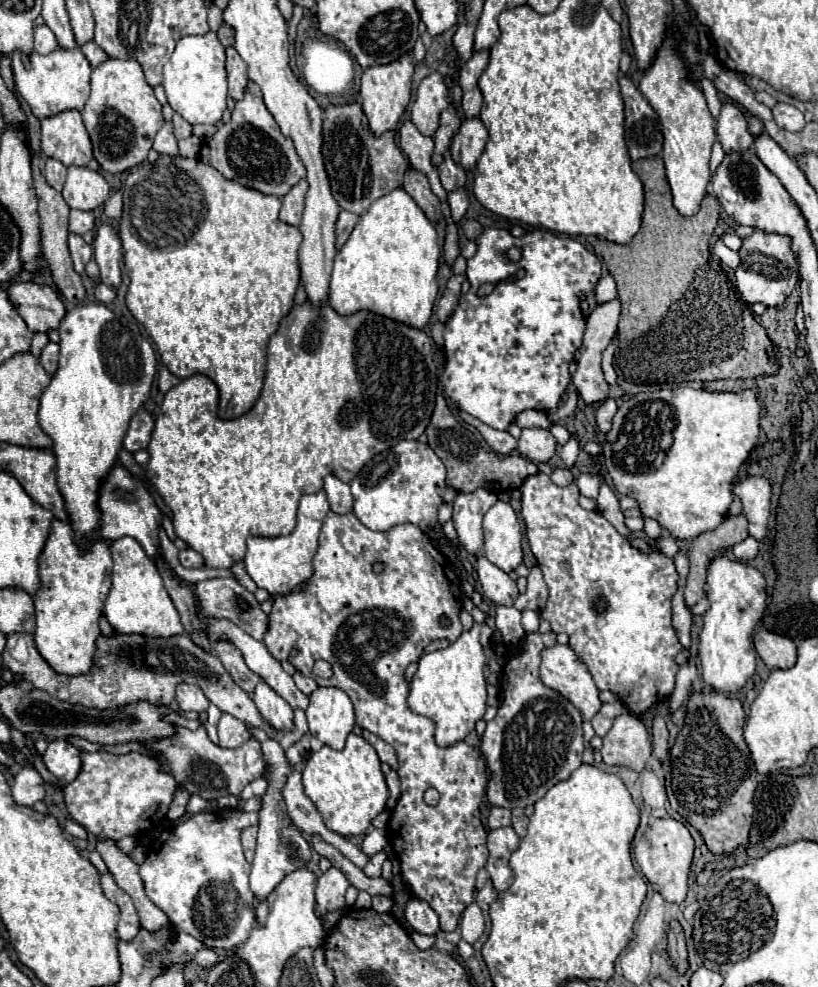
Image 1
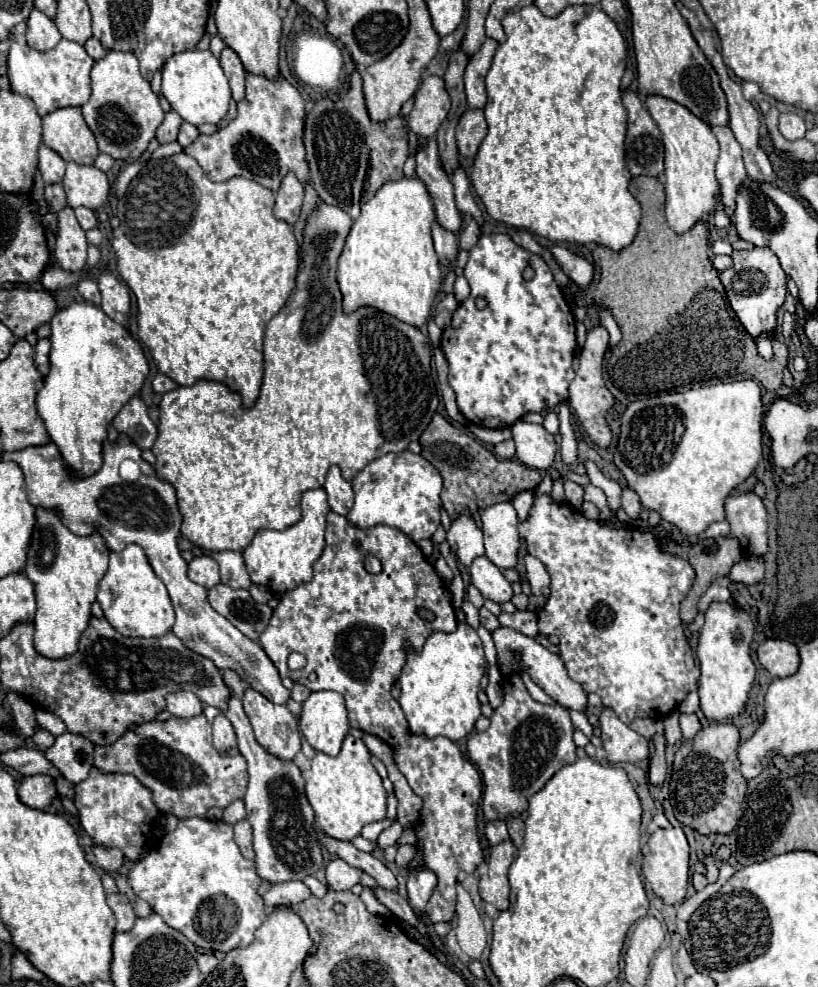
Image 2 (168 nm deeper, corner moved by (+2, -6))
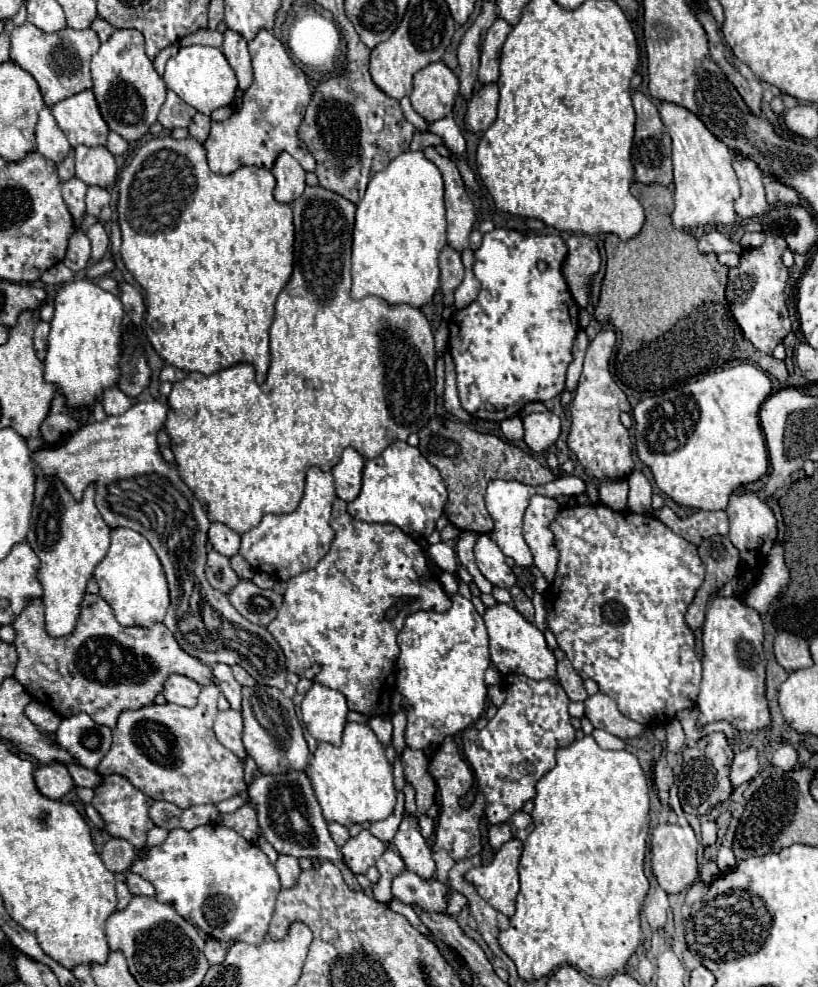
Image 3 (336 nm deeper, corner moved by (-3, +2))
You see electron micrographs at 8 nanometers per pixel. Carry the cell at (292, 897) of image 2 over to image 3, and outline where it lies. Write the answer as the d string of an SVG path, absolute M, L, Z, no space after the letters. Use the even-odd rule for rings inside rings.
M281 855L277 857L275 861L275 869L281 877L281 887L289 889L295 885L295 881L299 879L299 873L301 873L301 867L299 867L299 859L297 857L291 857L291 855Z

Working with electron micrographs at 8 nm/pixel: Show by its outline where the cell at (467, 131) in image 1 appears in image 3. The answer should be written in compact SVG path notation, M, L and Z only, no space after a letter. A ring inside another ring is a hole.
M487 83L467 103L465 123L469 131L485 131L497 117L497 103L499 103L499 87L497 83Z

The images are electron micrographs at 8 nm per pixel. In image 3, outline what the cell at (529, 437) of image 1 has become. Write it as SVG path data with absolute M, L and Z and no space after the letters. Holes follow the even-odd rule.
M553 411L523 417L525 443L533 453L545 453L559 437L559 417Z

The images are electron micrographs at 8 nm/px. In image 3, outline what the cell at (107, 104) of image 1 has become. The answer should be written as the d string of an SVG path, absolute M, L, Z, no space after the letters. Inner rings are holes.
M115 29L115 33L105 43L101 43L99 51L93 55L91 75L93 75L93 93L109 129L119 133L125 141L135 141L143 137L149 131L149 125L157 121L157 113L165 103L165 93L167 93L163 79L157 75L151 59L145 55L143 35L137 29Z

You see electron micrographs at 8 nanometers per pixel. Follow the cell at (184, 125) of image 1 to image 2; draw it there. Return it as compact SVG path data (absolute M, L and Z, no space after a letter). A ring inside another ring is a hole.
M182 123L182 125L180 125L180 131L178 131L178 143L180 143L182 147L188 147L198 135L200 135L200 133L198 133L198 129L196 129L194 125Z

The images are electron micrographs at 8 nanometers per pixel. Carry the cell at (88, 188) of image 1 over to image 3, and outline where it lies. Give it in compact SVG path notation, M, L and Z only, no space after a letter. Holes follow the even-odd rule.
M75 147L75 175L87 185L109 187L117 177L115 157L107 147Z

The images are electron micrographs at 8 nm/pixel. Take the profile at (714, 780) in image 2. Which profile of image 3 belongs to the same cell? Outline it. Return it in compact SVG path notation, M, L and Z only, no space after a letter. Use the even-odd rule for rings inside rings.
M711 733L699 741L697 749L683 751L683 769L679 775L679 799L685 813L707 815L709 807L729 799L733 787L729 783L729 769L733 763L733 749L723 733Z

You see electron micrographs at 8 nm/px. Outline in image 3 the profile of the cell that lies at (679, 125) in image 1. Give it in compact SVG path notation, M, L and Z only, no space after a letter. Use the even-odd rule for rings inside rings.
M661 103L661 121L673 139L673 171L675 171L675 211L673 225L677 229L695 229L699 225L733 225L733 203L739 195L737 175L731 167L733 153L713 137L697 115L673 103Z

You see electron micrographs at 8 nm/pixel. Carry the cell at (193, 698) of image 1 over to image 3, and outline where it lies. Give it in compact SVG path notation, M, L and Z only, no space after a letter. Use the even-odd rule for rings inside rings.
M169 675L169 679L163 685L163 697L169 703L183 705L183 707L195 707L199 691L201 687L185 675Z

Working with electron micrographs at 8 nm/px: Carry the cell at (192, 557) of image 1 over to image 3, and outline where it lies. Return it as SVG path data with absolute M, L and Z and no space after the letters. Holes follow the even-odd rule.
M211 551L207 555L207 567L205 567L205 575L211 583L213 589L221 591L221 593L229 593L241 579L237 577L237 573L231 569L229 557L223 557L217 551Z

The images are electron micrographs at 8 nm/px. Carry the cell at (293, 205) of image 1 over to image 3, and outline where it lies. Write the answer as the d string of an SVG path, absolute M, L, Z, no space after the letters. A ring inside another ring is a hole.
M279 153L279 157L275 159L271 173L277 179L275 185L275 199L279 203L291 203L293 199L297 199L303 189L305 189L305 171L303 167L289 155L289 153Z

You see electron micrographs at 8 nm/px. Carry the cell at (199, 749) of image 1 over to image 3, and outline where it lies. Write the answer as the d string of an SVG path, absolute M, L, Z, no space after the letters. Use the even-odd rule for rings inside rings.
M215 683L201 687L199 693L199 703L193 709L179 707L173 703L163 703L163 705L149 705L141 707L137 711L123 711L117 719L117 725L113 729L113 745L109 753L103 757L99 763L97 771L101 775L121 775L131 781L133 787L149 795L151 799L161 799L175 803L183 809L201 805L201 803L219 803L223 799L229 799L237 795L239 791L247 789L243 781L243 763L229 751L225 749L215 733L213 733L213 719L219 713L217 711L217 697L219 697L219 687Z

